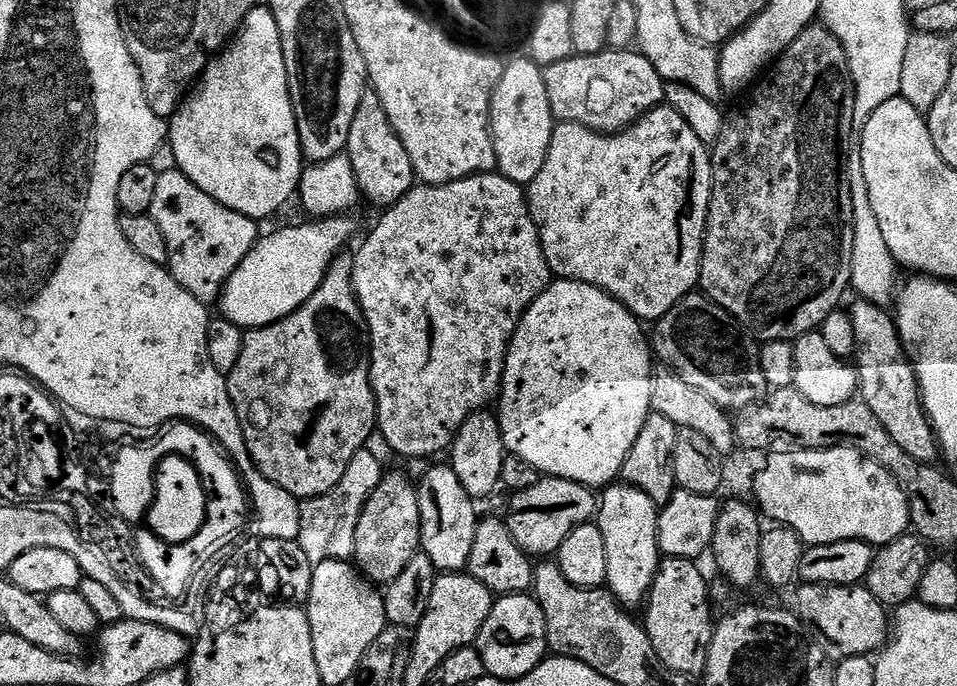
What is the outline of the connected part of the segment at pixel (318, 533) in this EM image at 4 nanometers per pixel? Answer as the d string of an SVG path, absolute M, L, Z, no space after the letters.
M371 450L354 454L342 482L326 494L305 500L300 506L300 545L306 550L306 558L315 566L327 560L347 560L354 557L354 536L358 531L358 518L374 490L382 482L386 465Z

